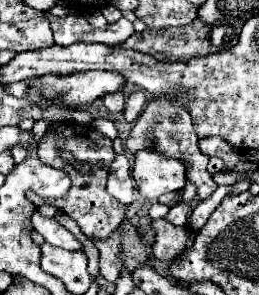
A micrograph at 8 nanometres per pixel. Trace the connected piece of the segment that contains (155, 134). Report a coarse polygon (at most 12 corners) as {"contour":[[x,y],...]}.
{"contour":[[151,99],[125,139],[189,163],[187,179],[207,199],[215,181],[187,107]]}

